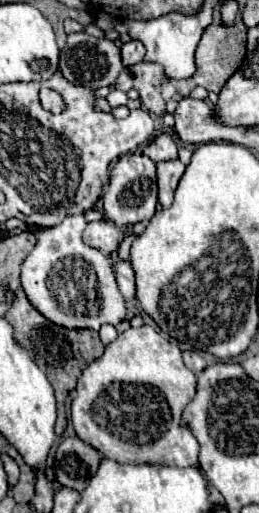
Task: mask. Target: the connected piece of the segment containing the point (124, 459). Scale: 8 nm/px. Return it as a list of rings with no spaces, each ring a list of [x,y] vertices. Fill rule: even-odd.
[[[151,326],[129,328],[111,342],[103,356],[91,362],[75,388],[71,404],[71,420],[77,436],[97,448],[103,458],[119,464],[165,464],[187,468],[197,464],[199,444],[187,428],[181,428],[181,412],[195,396],[195,374],[183,364],[179,342],[161,336]]]

